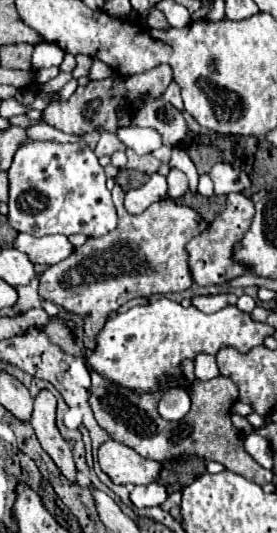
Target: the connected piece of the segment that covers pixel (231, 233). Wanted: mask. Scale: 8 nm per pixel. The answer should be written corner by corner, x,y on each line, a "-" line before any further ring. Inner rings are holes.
228,194
224,212
214,222
210,222
208,230
202,236
192,238
188,242
186,248
190,254
190,270
198,286
220,286
248,272
248,268
240,262
234,262
232,256
234,256
234,246
242,240
242,236
250,228
252,218
254,218
254,204
244,194

